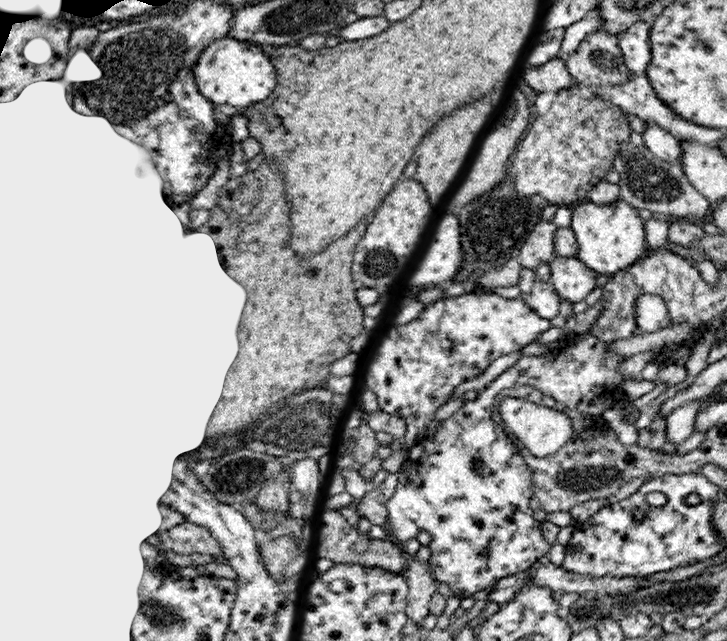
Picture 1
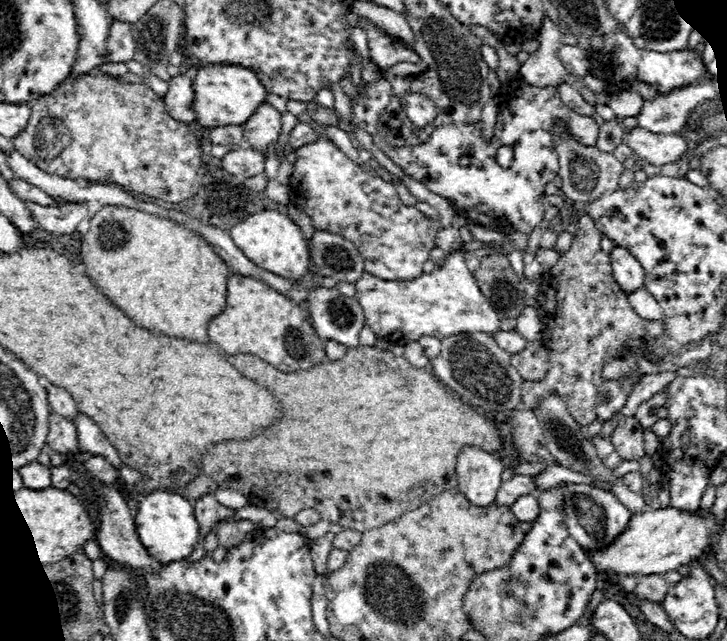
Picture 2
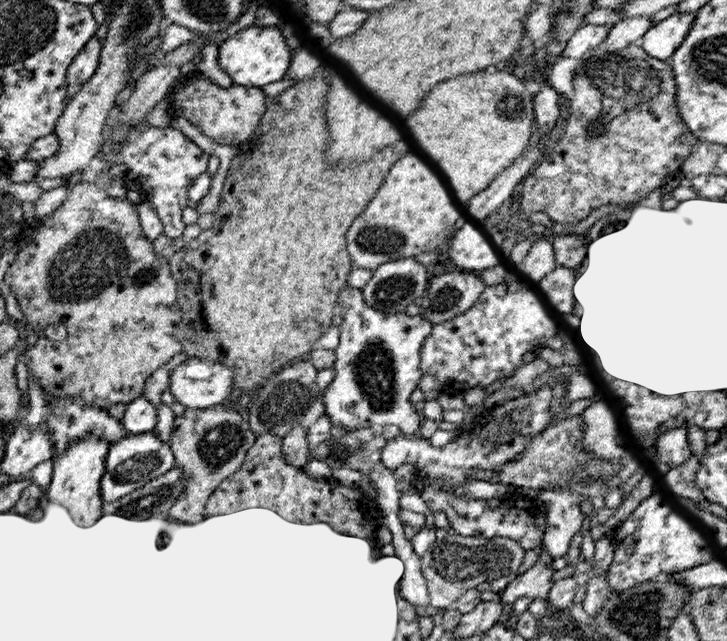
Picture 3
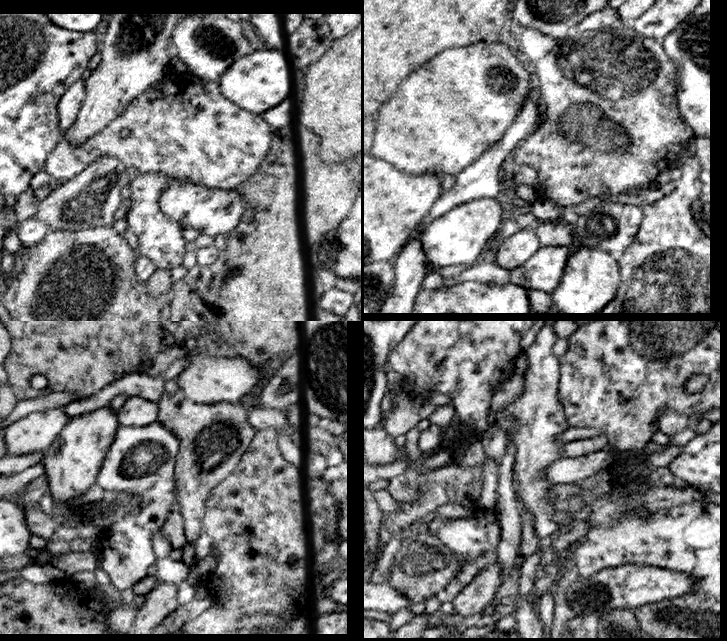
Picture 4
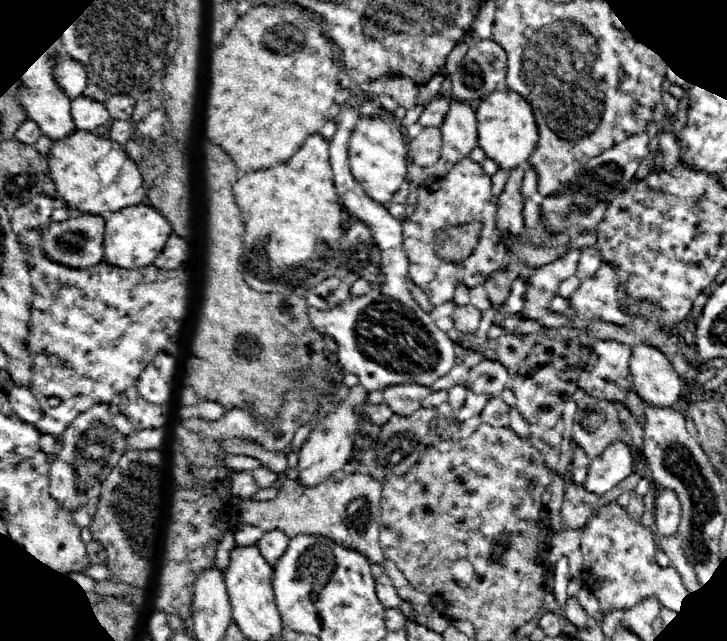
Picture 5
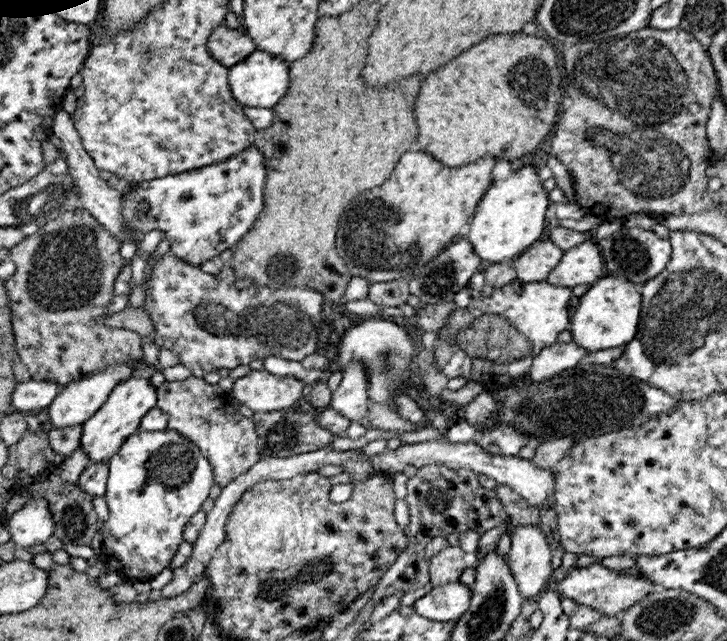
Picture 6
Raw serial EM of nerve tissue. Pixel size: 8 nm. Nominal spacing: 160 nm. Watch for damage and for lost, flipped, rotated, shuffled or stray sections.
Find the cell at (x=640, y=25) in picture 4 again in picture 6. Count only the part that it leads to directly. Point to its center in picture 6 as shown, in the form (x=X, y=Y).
(x=706, y=14)

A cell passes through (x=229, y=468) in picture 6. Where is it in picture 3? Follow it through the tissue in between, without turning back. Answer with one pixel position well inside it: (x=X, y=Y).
(x=210, y=445)

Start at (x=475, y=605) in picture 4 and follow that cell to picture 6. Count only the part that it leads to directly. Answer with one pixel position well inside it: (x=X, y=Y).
(x=530, y=562)

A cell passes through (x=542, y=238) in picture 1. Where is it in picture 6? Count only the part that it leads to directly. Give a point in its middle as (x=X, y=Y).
(x=541, y=259)

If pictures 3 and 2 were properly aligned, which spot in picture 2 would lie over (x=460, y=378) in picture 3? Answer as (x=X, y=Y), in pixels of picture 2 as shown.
(x=403, y=221)

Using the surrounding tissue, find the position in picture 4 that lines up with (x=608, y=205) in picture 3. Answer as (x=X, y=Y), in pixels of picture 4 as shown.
(x=596, y=189)

